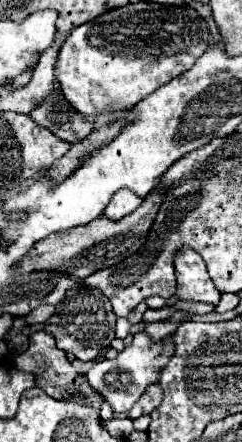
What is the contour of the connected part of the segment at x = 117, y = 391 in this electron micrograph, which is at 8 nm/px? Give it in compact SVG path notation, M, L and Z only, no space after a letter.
M141 331L135 333L133 343L125 347L115 359L103 359L95 363L89 371L89 385L111 405L113 413L127 413L133 403L141 397L147 385L157 383L159 365L167 365L167 357L163 357L163 345L153 345L149 337Z

